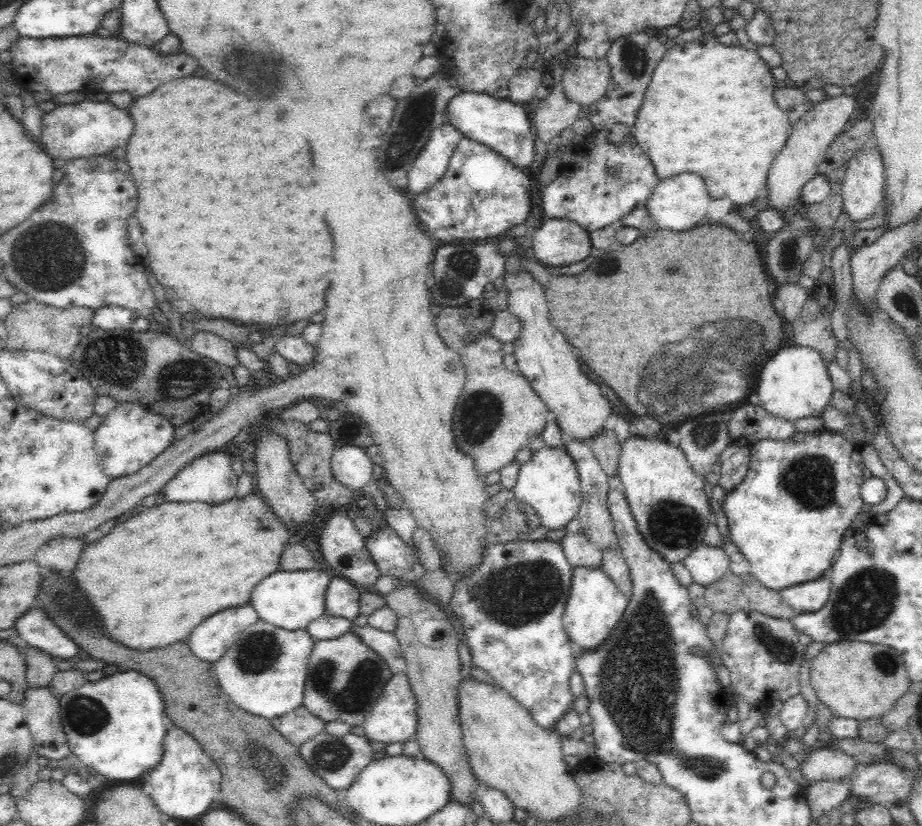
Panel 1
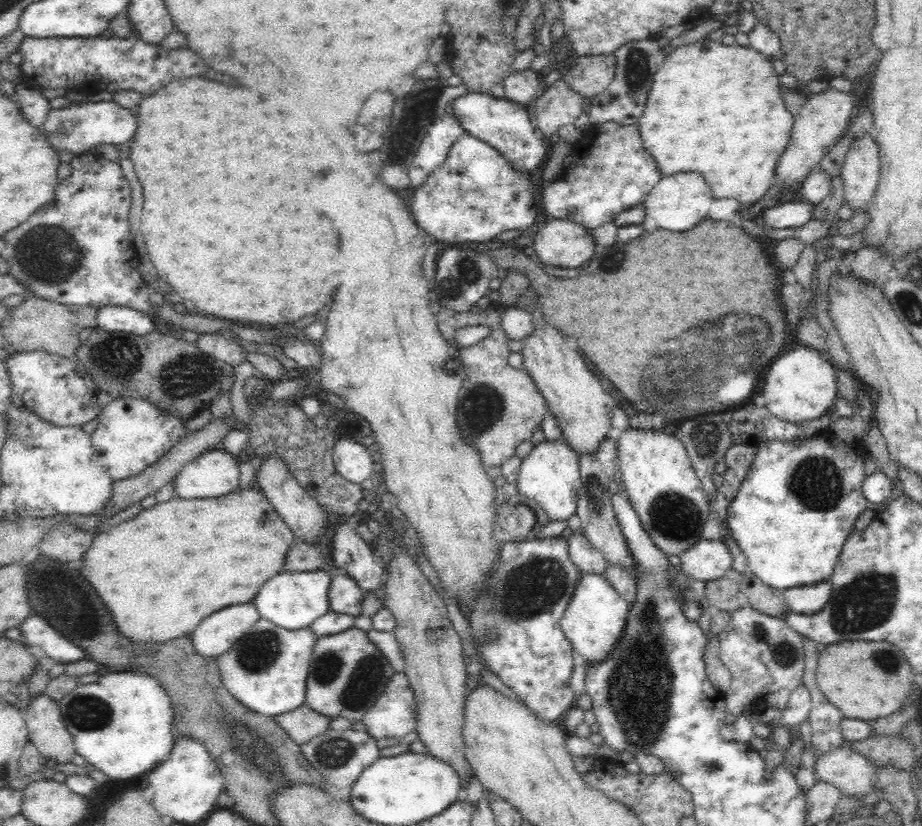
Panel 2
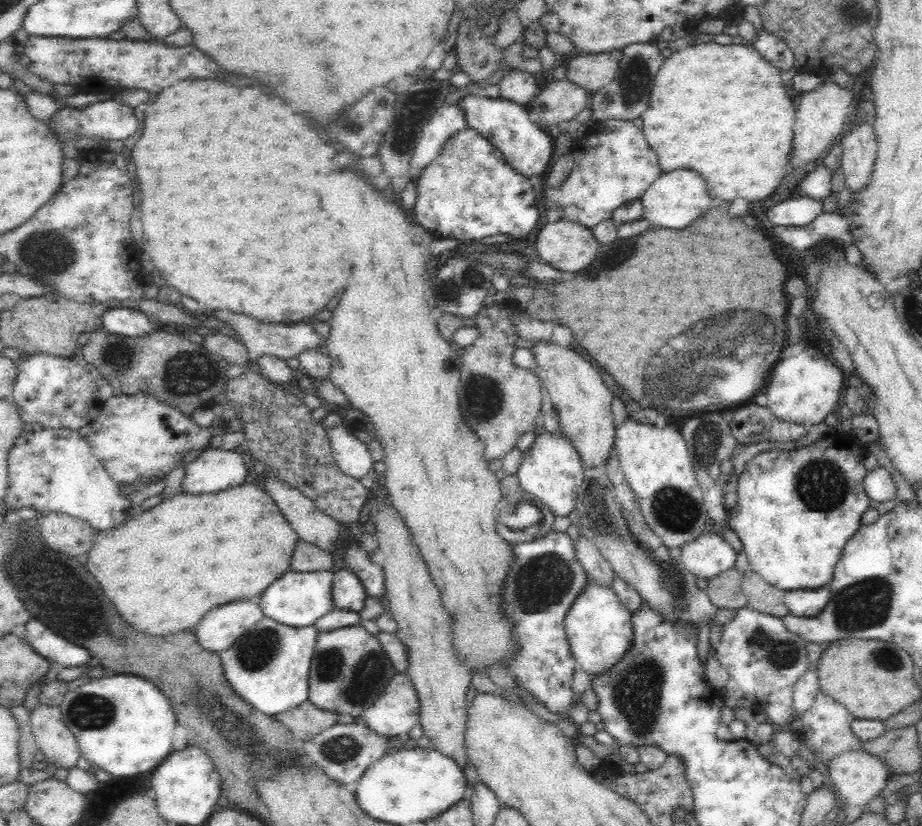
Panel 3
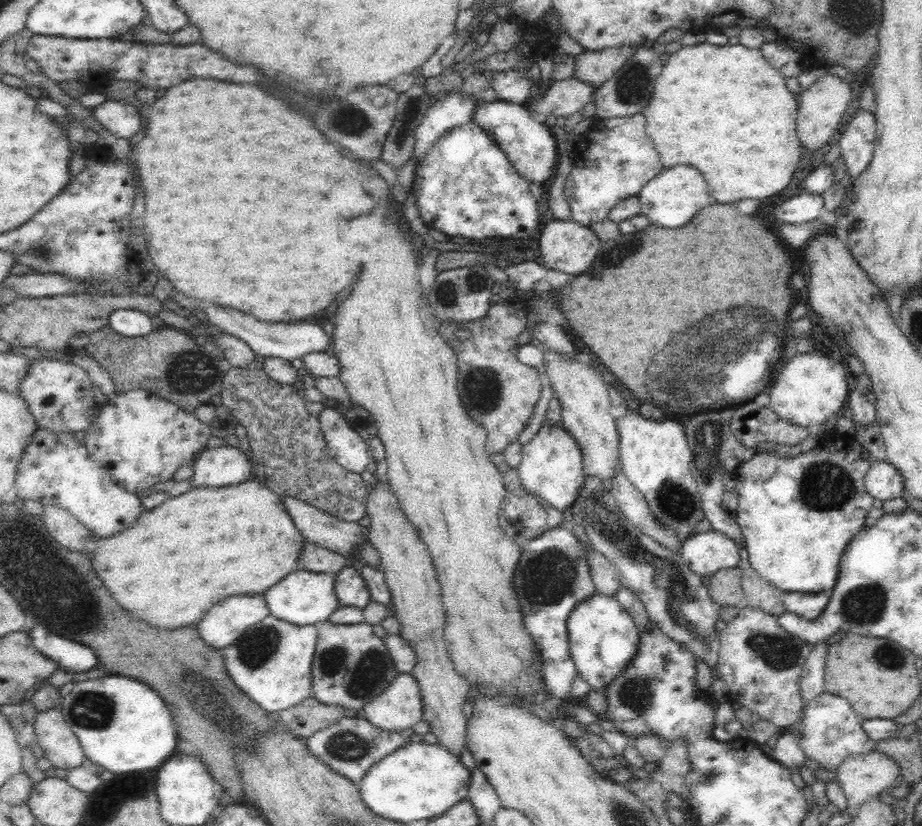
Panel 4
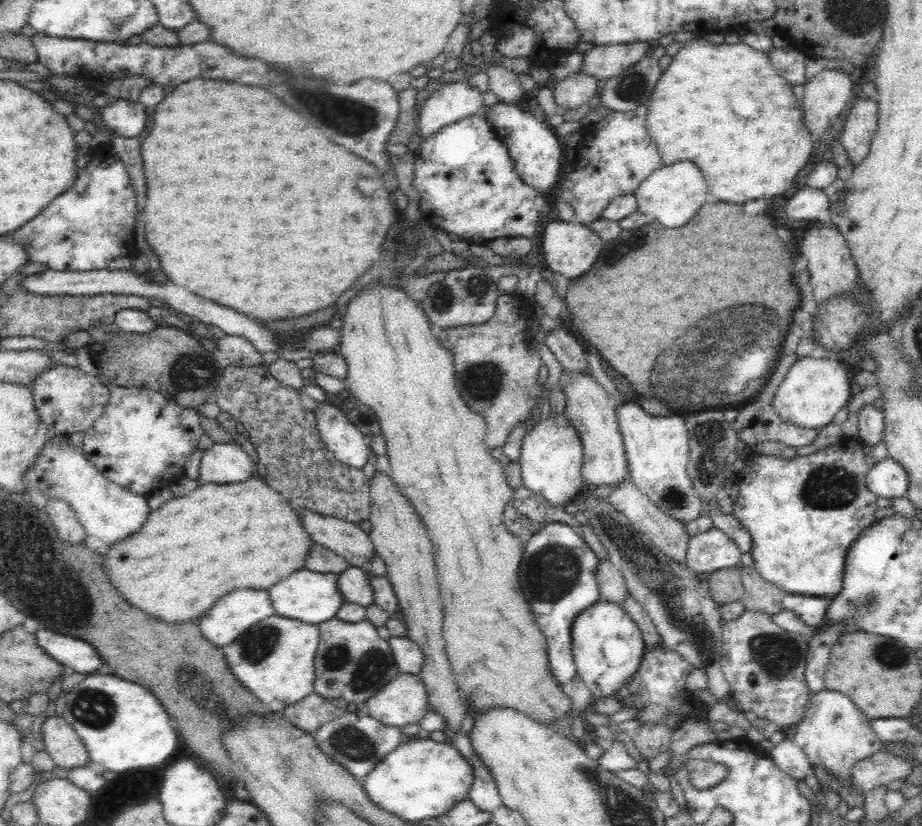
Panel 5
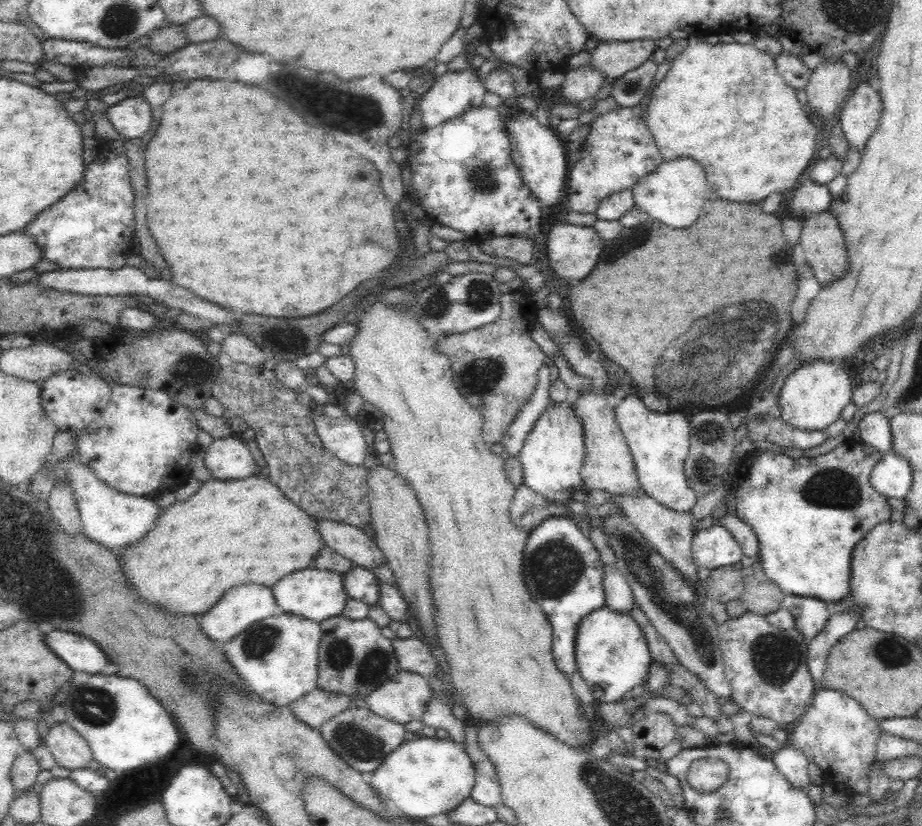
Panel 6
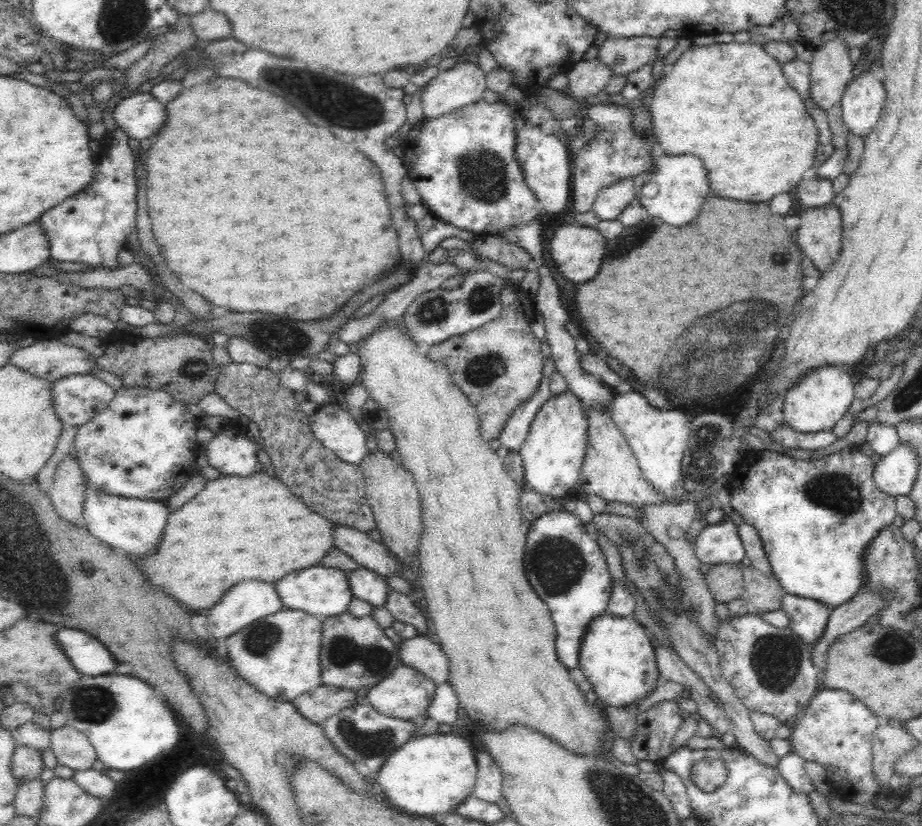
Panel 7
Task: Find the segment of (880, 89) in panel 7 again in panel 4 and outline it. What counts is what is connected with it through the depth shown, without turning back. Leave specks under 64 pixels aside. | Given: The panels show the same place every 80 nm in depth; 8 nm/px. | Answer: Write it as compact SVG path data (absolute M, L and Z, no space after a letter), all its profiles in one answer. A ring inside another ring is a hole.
M858 110L846 131L835 139L841 148L841 156L851 180L860 178L872 162L876 140L874 113Z

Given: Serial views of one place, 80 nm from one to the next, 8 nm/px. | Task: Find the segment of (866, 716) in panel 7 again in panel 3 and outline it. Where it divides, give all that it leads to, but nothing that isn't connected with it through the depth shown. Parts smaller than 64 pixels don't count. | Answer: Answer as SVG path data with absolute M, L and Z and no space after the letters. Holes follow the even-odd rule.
M820 692L814 698L812 708L800 718L800 724L802 724L804 732L799 739L806 742L817 760L826 763L830 758L846 752L846 750L858 751L862 749L863 741L854 737L851 730L851 723L854 720L855 718L847 712L847 709L842 704L835 702L832 697Z

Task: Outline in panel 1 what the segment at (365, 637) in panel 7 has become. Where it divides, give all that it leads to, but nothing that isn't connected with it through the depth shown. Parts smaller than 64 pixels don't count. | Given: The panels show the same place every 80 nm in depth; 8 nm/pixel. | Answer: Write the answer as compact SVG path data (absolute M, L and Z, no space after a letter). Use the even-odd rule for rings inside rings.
M350 631L334 640L317 640L307 665L303 707L325 724L340 721L351 727L361 726L392 676L386 662Z

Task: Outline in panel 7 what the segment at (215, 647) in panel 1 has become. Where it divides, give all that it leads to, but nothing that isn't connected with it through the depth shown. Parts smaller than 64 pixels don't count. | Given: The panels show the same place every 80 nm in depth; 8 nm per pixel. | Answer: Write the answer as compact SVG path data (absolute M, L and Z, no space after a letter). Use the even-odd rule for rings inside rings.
M244 580L244 582L229 588L213 607L204 612L206 615L204 626L214 638L226 639L241 628L247 627L265 616L276 614L276 612L282 609L282 601L278 593L276 593L274 583Z

